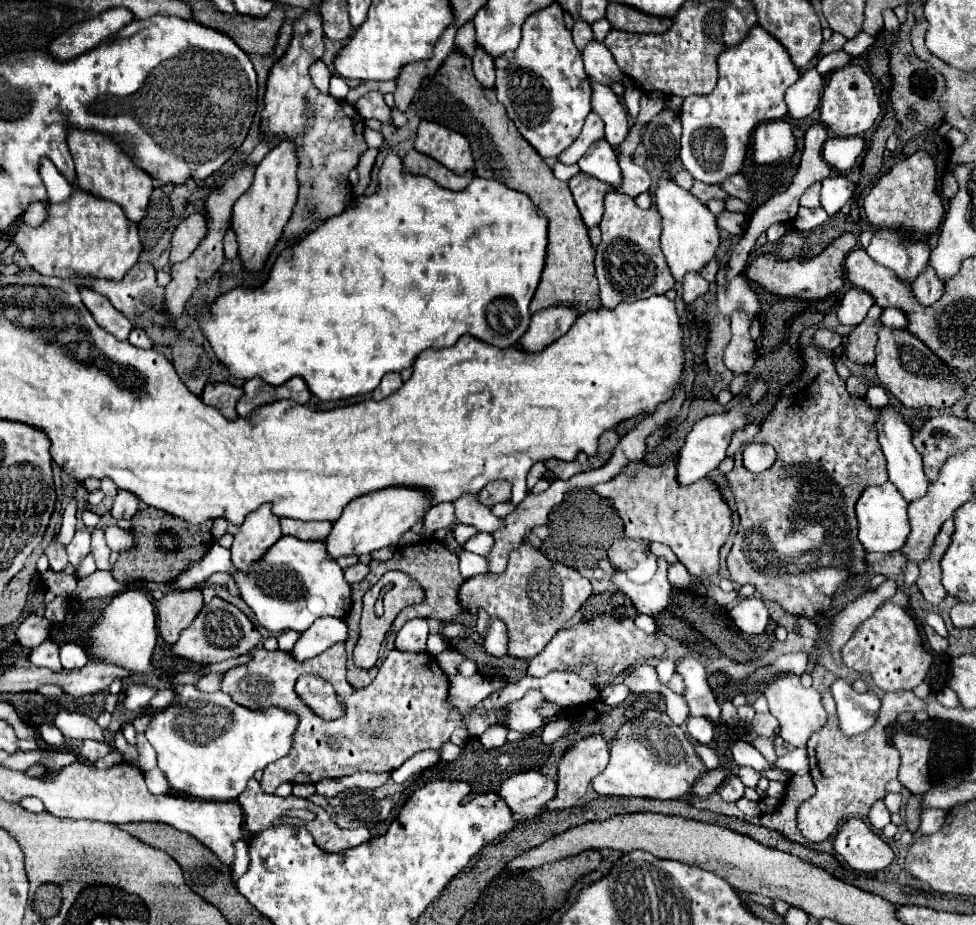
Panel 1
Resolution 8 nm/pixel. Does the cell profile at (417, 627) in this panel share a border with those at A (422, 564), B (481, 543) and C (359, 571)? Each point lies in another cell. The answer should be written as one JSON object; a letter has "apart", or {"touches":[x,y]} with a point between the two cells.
{"A":{"touches":[403,625]},"B":"apart","C":"apart"}

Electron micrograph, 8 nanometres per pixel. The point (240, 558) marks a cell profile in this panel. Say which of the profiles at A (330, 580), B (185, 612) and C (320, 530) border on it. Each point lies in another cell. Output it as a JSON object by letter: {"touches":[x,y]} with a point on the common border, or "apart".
{"A":{"touches":[253,562]},"B":"apart","C":{"touches":[280,526]}}

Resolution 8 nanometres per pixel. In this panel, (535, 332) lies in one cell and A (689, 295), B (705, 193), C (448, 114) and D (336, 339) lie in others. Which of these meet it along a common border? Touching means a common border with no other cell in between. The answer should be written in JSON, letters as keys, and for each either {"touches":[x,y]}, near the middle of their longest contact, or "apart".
{"A":"apart","B":"apart","C":{"touches":[557,304]},"D":{"touches":[526,330]}}

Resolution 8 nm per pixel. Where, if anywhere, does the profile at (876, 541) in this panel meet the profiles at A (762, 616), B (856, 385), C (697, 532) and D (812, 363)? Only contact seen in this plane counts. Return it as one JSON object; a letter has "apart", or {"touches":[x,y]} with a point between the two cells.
{"A":"apart","B":"apart","C":"apart","D":{"touches":[856,514]}}

